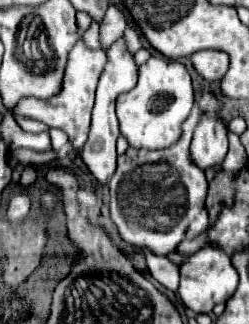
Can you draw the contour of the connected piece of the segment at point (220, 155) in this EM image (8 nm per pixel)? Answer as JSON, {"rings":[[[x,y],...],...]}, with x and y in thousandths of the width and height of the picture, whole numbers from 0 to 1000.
{"rings":[[[831,272],[815,278],[815,309],[799,315],[799,327],[807,340],[823,340],[823,358],[775,414],[767,500],[831,531],[839,519],[896,506],[912,481],[912,395],[896,389],[871,346],[880,315],[839,290]]]}

